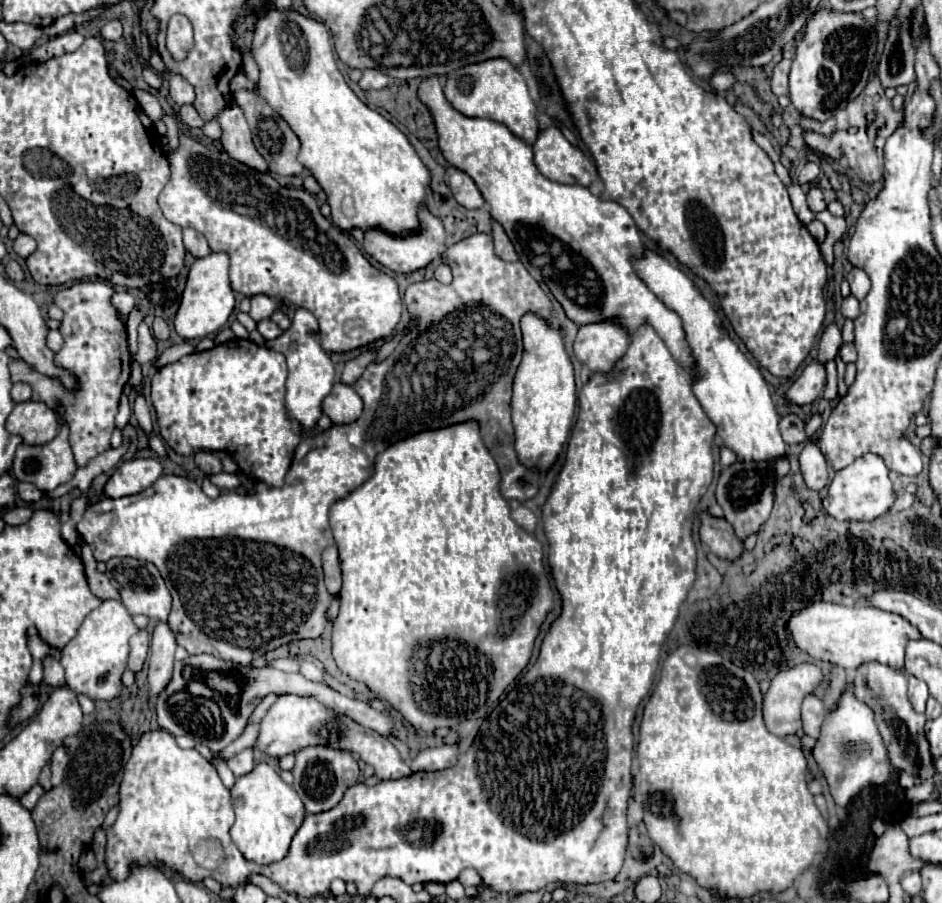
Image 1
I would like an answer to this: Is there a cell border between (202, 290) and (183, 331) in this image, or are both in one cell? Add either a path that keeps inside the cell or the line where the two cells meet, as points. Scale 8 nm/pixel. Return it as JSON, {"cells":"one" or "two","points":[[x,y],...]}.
{"cells":"one","points":[[190,315]]}

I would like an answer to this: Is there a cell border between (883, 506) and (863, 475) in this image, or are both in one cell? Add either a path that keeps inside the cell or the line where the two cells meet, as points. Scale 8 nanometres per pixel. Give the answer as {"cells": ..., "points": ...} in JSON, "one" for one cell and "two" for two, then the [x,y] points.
{"cells":"one","points":[[875,491]]}

